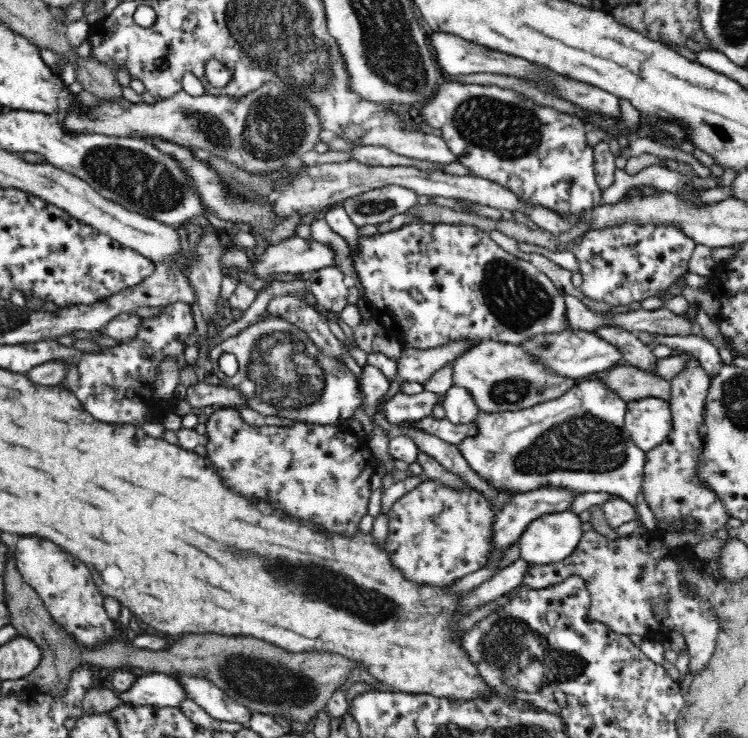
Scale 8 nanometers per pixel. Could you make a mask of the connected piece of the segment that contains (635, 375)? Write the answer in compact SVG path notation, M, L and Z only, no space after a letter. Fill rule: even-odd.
M631 365L614 366L604 372L599 382L616 397L628 400L642 398L644 396L661 397L668 400L671 382L663 378L657 378L645 371L640 371Z

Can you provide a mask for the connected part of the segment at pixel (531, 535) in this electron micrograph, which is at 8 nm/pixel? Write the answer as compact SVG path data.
M568 510L534 520L521 534L520 559L528 565L562 562L574 552L583 535L578 515Z

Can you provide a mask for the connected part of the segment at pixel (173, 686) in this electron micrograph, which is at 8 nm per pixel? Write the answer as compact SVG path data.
M140 673L128 690L112 690L122 707L177 707L184 698L182 687L166 673Z

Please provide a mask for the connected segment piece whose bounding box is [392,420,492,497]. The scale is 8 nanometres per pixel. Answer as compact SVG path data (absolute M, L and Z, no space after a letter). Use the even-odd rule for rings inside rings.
M400 420L400 422L392 423L398 423L398 430L402 432L402 436L412 440L419 449L420 454L426 454L428 458L436 461L436 463L452 473L461 474L482 495L488 497L492 494L490 486L486 485L478 477L478 474L474 474L474 471L470 470L466 459L458 451L456 445L450 444L439 438L439 436L424 430L417 424L417 421Z

